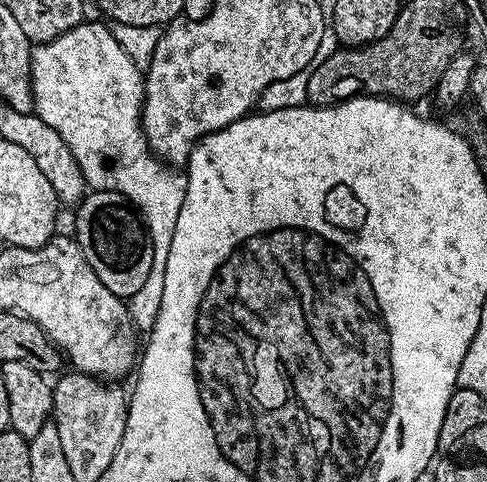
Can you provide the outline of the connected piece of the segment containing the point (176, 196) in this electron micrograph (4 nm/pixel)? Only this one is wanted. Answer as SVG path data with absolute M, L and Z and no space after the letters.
M82 21L75 29L63 32L57 39L53 39L49 43L38 43L32 48L31 77L33 78L33 111L43 121L47 121L47 125L51 125L51 129L55 129L55 133L59 133L59 137L63 137L63 141L67 141L71 153L83 173L86 184L88 184L92 190L117 191L120 195L125 196L139 212L148 230L149 240L153 246L153 260L151 261L151 273L147 273L147 281L143 281L143 286L128 299L127 306L134 327L137 328L138 332L148 333L153 330L155 321L159 317L159 305L163 305L163 277L167 273L167 253L171 253L171 237L175 237L175 225L179 222L179 209L183 209L183 197L187 193L187 181L182 172L177 172L180 170L162 163L161 160L150 151L149 143L145 139L145 134L141 128L141 105L145 101L145 81L142 69L147 69L151 65L153 46L157 43L157 35L154 34L147 25L123 25L122 23L112 24L112 35L112 33L104 27L104 25L106 26L104 22L101 22L102 24L89 22L90 21Z

